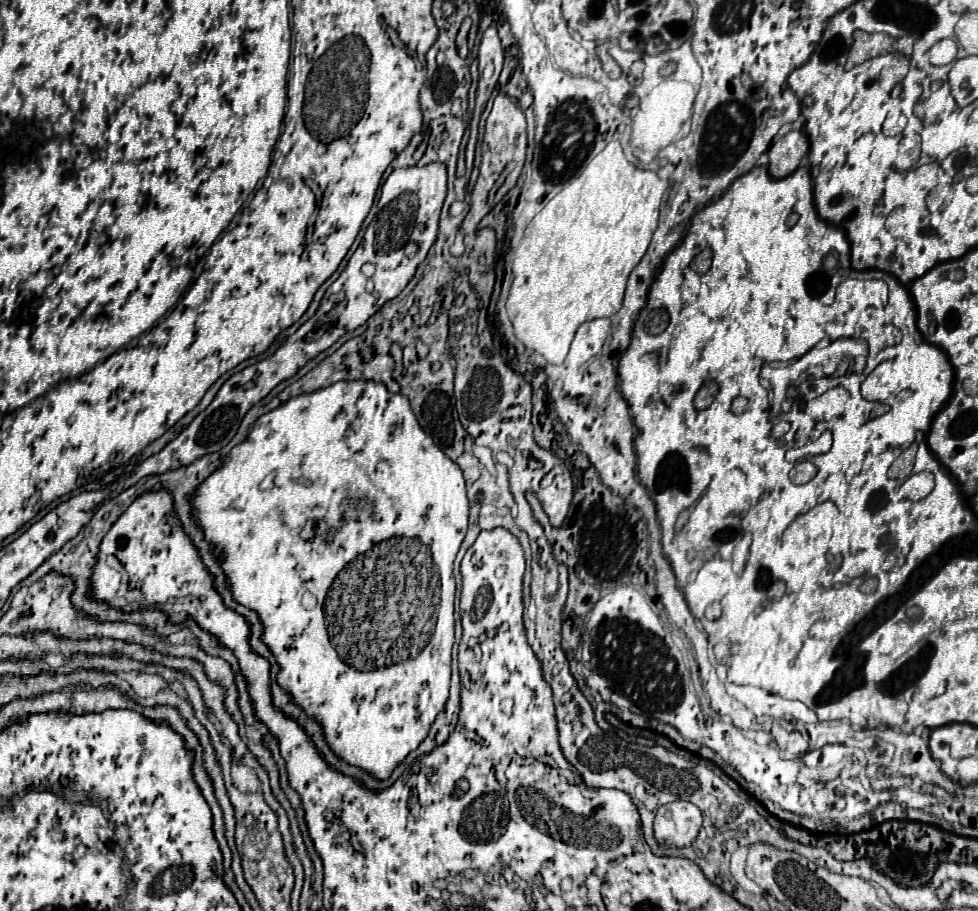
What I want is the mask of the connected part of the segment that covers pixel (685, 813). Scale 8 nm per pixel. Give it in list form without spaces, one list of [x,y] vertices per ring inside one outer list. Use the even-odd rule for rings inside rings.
[[[676,800],[658,808],[654,820],[654,834],[658,842],[686,846],[692,844],[692,840],[698,836],[700,826],[702,826],[700,810],[686,800]]]

